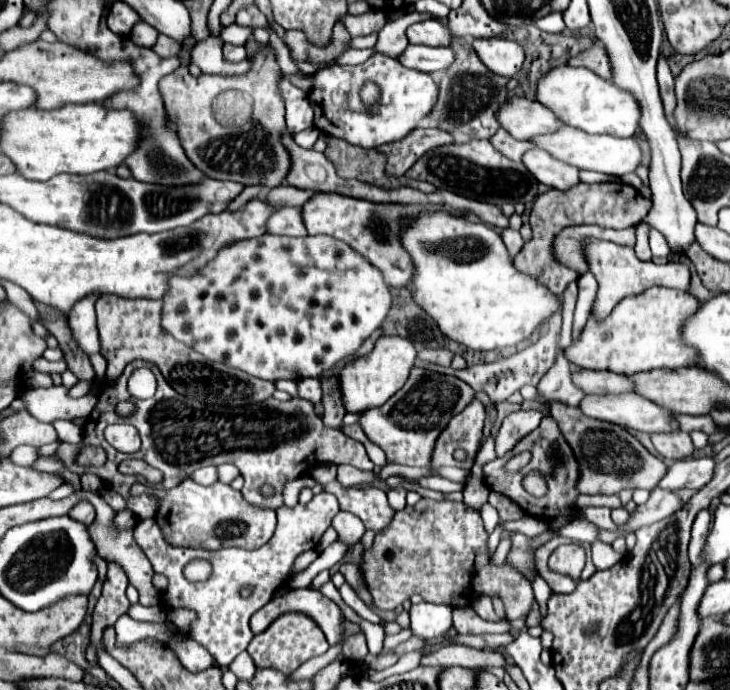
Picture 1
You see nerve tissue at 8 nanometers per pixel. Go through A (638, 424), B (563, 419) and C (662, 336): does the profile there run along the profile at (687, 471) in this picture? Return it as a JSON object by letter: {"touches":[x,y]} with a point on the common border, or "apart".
{"A":"apart","B":{"touches":[662,477]},"C":"apart"}

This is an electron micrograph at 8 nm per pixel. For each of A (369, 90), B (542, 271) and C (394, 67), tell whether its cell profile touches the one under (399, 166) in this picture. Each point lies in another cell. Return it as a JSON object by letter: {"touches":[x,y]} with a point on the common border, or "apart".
{"A":"apart","B":"apart","C":{"touches":[398,139]}}

